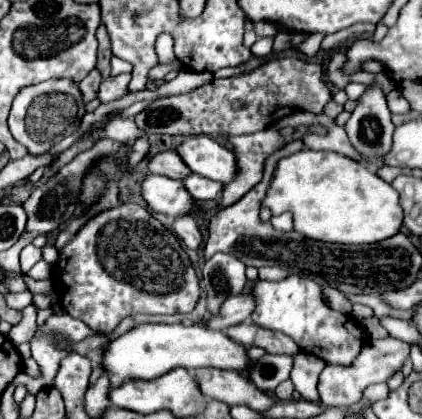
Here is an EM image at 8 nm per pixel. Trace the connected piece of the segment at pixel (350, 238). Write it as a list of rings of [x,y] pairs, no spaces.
[[[302,149],[290,157],[284,157],[276,167],[272,187],[262,205],[270,207],[272,215],[280,215],[284,211],[292,213],[294,231],[308,239],[326,241],[326,243],[344,243],[344,245],[370,245],[394,237],[400,231],[404,219],[404,211],[400,207],[400,195],[390,183],[382,181],[376,173],[368,171],[364,165],[334,151]]]

